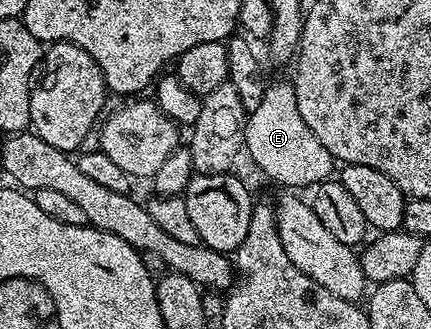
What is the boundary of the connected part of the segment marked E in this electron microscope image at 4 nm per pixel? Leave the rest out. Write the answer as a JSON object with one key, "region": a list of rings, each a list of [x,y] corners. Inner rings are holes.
{"region":[[[288,80],[277,81],[272,85],[272,83],[266,84],[265,94],[262,97],[262,103],[259,104],[259,107],[256,108],[255,112],[248,114],[246,123],[245,123],[245,143],[243,146],[244,152],[249,153],[249,157],[270,177],[273,181],[278,181],[279,184],[285,185],[281,187],[288,187],[293,191],[302,191],[310,185],[310,187],[316,187],[321,184],[323,181],[330,180],[331,174],[329,173],[332,169],[335,169],[335,162],[332,155],[327,151],[327,147],[323,147],[323,143],[319,143],[319,139],[315,139],[315,131],[311,131],[311,127],[307,127],[307,123],[303,123],[303,115],[299,115],[299,103],[295,99],[295,91],[293,90],[292,84]]]}

